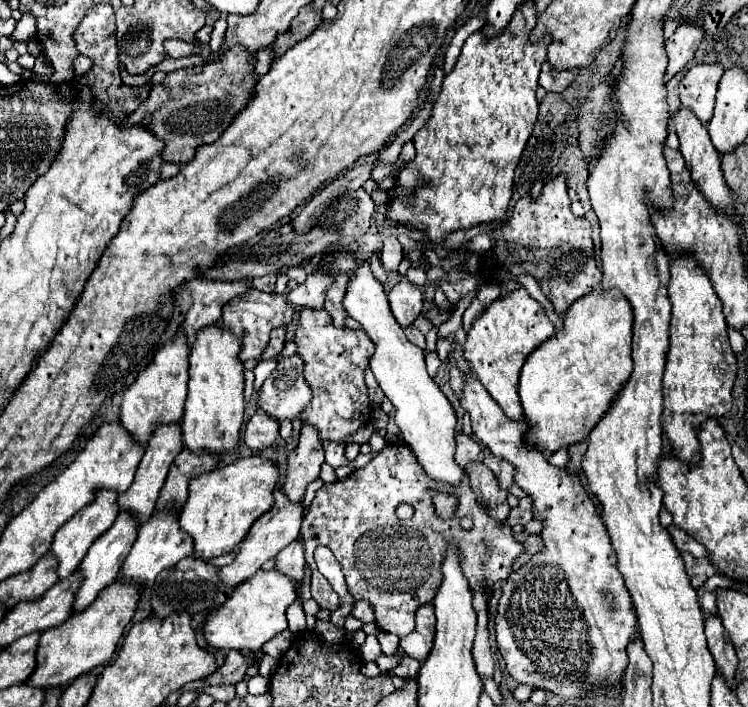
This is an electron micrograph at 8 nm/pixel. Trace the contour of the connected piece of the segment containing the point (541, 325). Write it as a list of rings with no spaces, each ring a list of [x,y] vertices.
[[[520,288],[490,302],[484,312],[474,320],[466,336],[464,356],[490,396],[502,406],[508,418],[524,418],[518,398],[518,376],[526,356],[554,334],[554,324],[548,320],[538,300]]]

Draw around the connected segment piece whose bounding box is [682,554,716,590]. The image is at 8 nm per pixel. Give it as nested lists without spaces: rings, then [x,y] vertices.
[[[682,554],[682,560],[684,560],[684,566],[686,566],[686,574],[690,576],[692,580],[692,586],[698,590],[704,586],[704,582],[716,574],[716,568],[712,566],[712,562],[708,558],[694,558],[690,554]]]

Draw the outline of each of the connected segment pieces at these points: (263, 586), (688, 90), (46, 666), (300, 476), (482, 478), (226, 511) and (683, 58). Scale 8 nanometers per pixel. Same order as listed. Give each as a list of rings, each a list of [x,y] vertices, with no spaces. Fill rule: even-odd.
[[[258,570],[252,578],[238,584],[230,598],[212,614],[204,626],[204,636],[208,646],[218,650],[240,650],[258,652],[268,640],[288,628],[286,608],[298,598],[300,582],[286,576],[280,570]]]
[[[696,64],[680,82],[680,100],[692,108],[700,122],[708,122],[714,110],[714,96],[724,72],[722,64]]]
[[[116,580],[116,584],[106,588],[106,592],[102,592],[102,596],[98,596],[98,600],[90,604],[90,608],[76,616],[70,616],[62,626],[42,632],[36,650],[36,668],[26,684],[44,690],[62,688],[74,682],[78,676],[94,670],[96,666],[106,664],[112,658],[126,624],[134,616],[138,598],[140,592],[134,592],[130,584],[118,584]]]
[[[310,424],[302,426],[298,446],[288,454],[288,472],[282,490],[290,500],[302,500],[306,486],[318,478],[320,464],[324,462],[322,440],[318,430]]]
[[[476,460],[466,466],[466,474],[470,478],[470,488],[476,494],[478,504],[490,518],[494,518],[498,524],[504,524],[510,514],[510,506],[506,504],[508,492],[498,486],[496,476],[490,472],[490,468]]]
[[[260,456],[240,458],[220,470],[190,480],[190,498],[180,512],[180,528],[194,540],[194,560],[210,560],[228,554],[244,540],[252,522],[274,504],[272,490],[278,482],[276,466]]]
[[[680,24],[674,34],[666,40],[666,54],[668,54],[668,68],[666,68],[666,80],[674,78],[682,68],[694,58],[696,48],[700,40],[704,38],[704,32],[698,26]]]

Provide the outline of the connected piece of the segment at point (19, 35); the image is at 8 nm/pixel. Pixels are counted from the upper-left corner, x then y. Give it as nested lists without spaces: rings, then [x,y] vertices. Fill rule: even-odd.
[[[24,12],[22,18],[16,22],[16,30],[10,38],[14,40],[32,40],[36,36],[36,18],[30,12]]]

